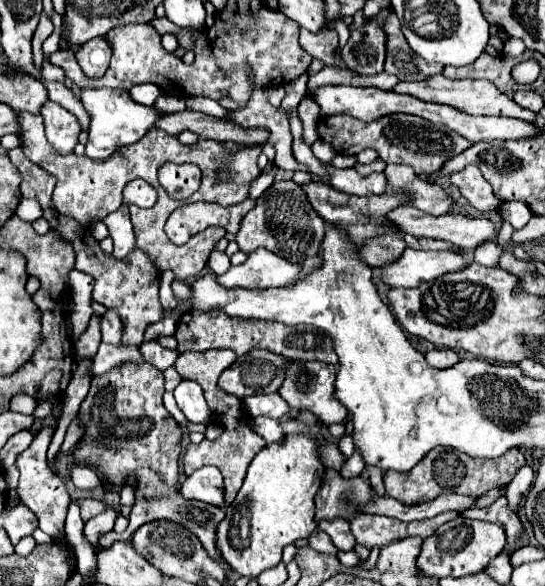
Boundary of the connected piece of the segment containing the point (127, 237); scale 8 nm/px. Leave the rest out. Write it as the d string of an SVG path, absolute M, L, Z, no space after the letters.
M127 206L115 210L115 212L109 214L103 222L107 224L109 236L113 238L113 244L115 244L113 256L115 256L117 260L125 258L125 256L135 248L135 236L133 236L133 230L131 230Z

